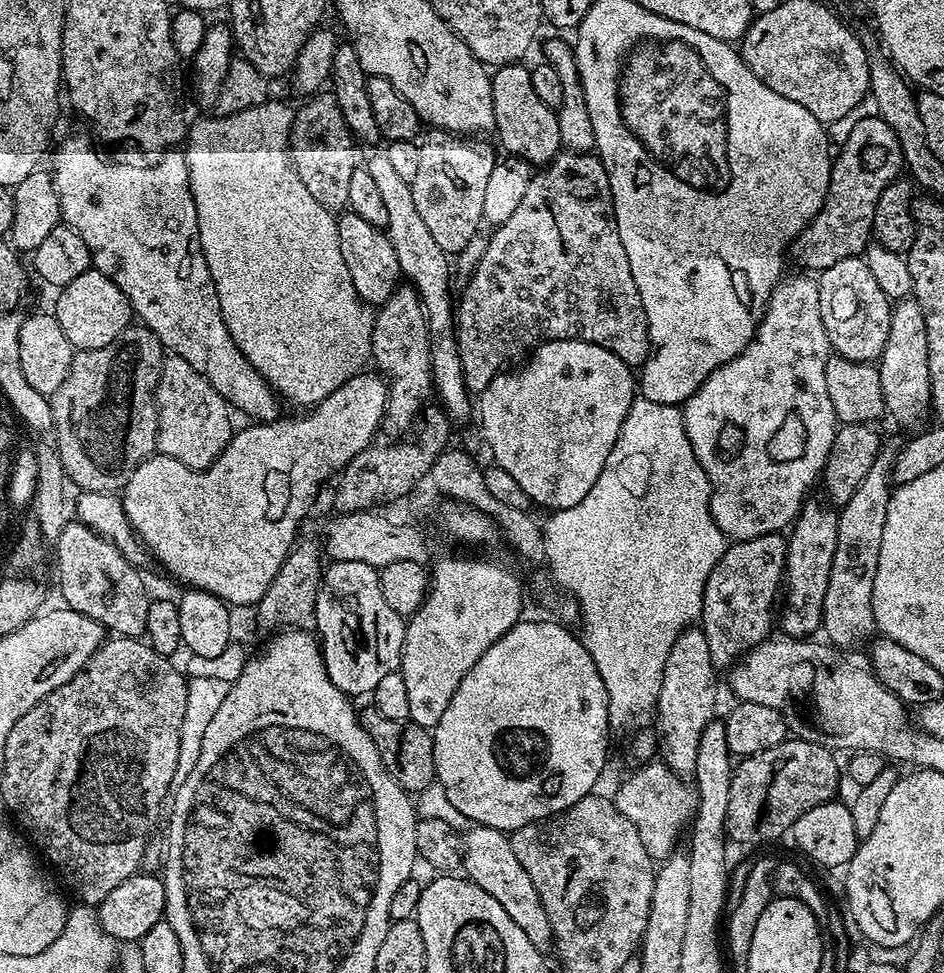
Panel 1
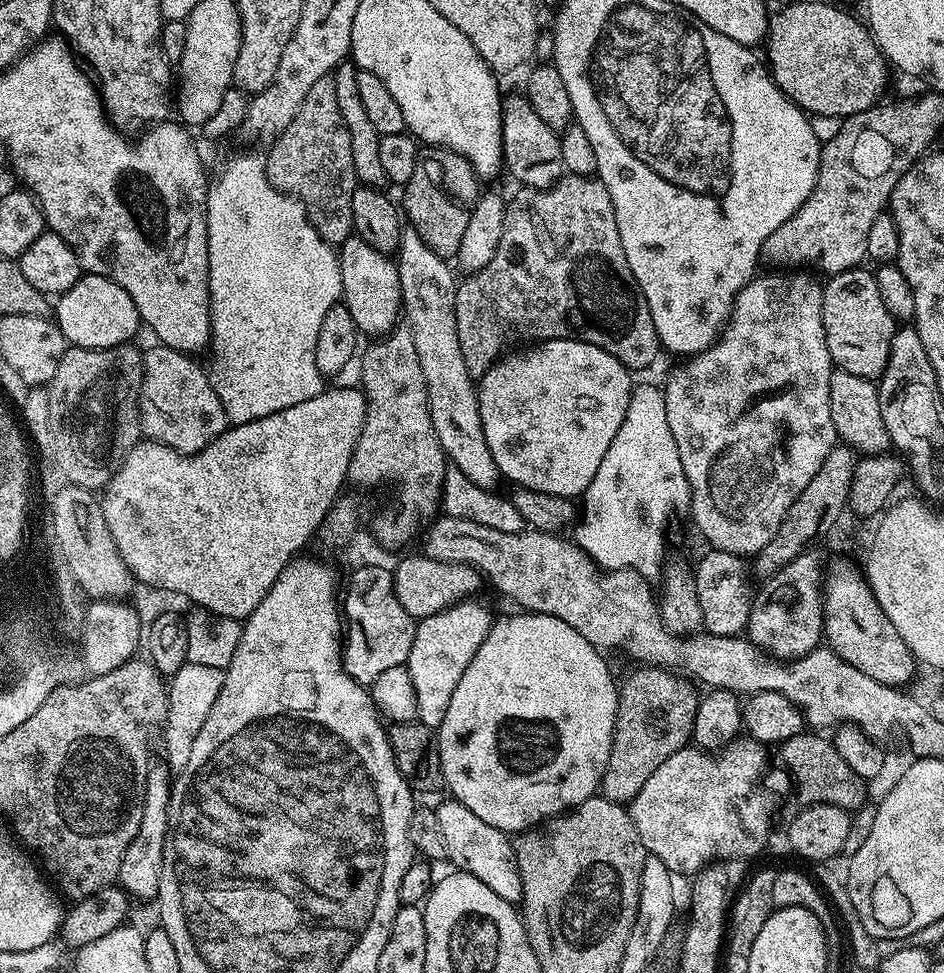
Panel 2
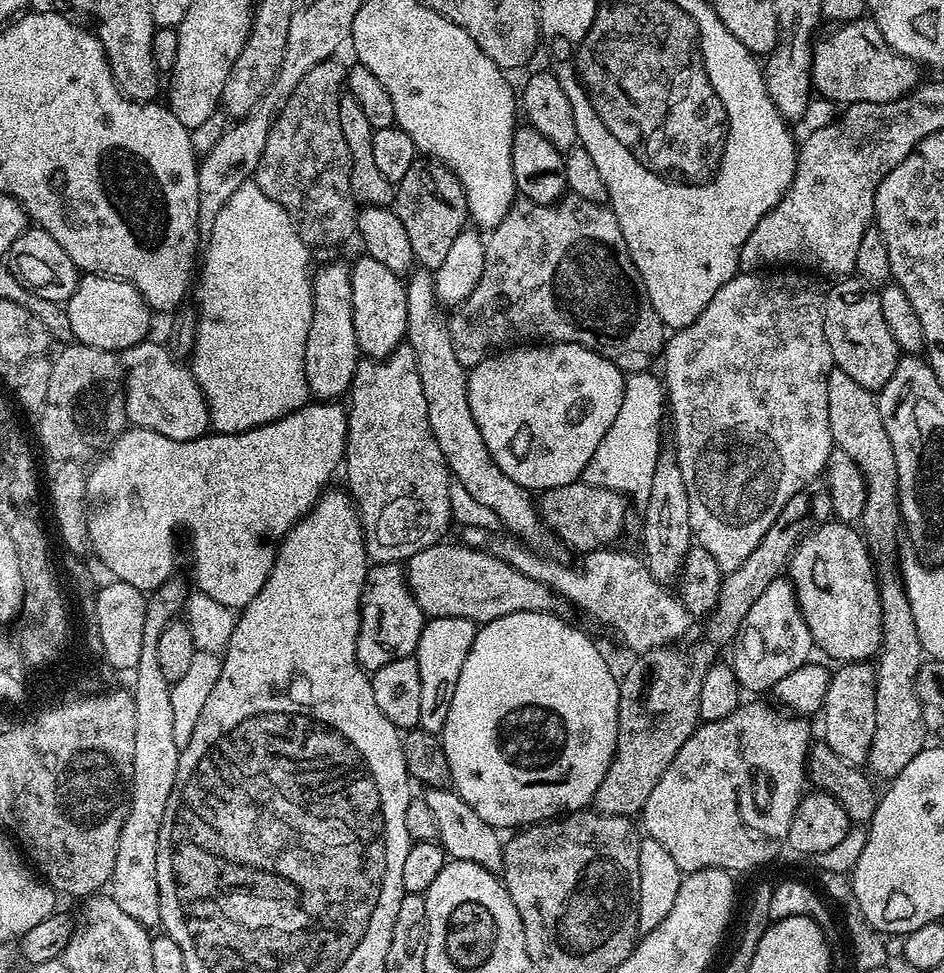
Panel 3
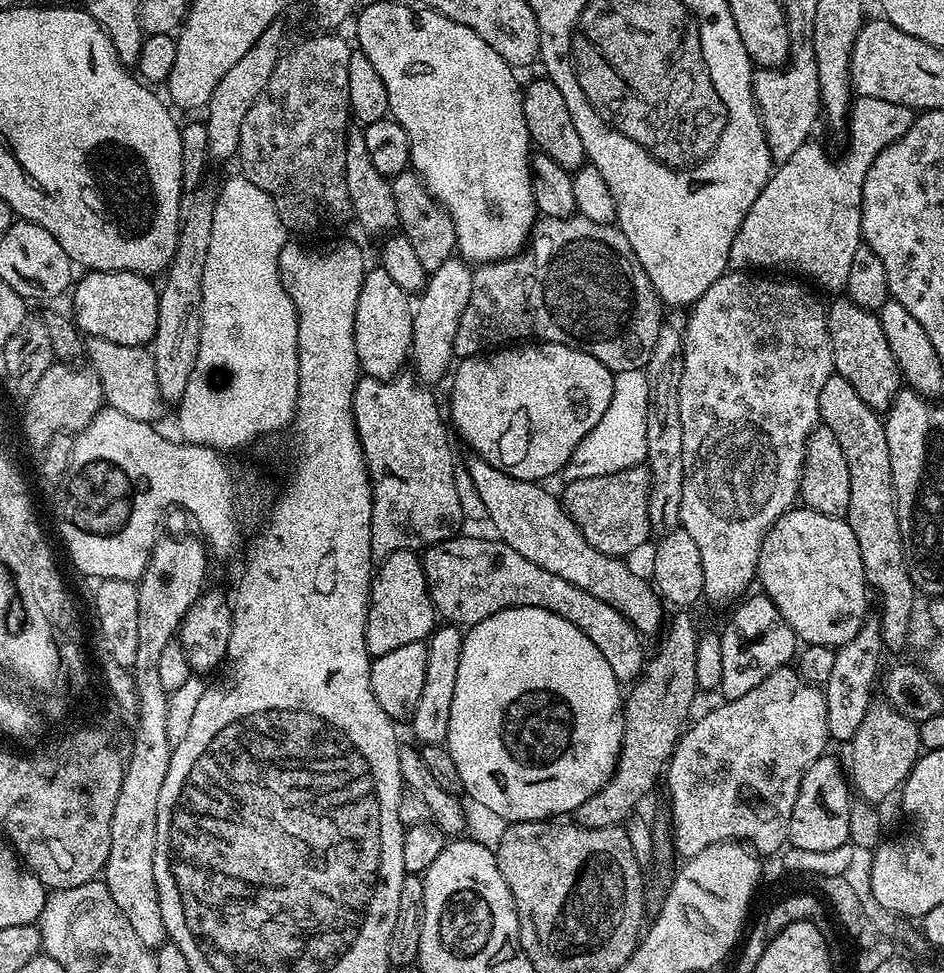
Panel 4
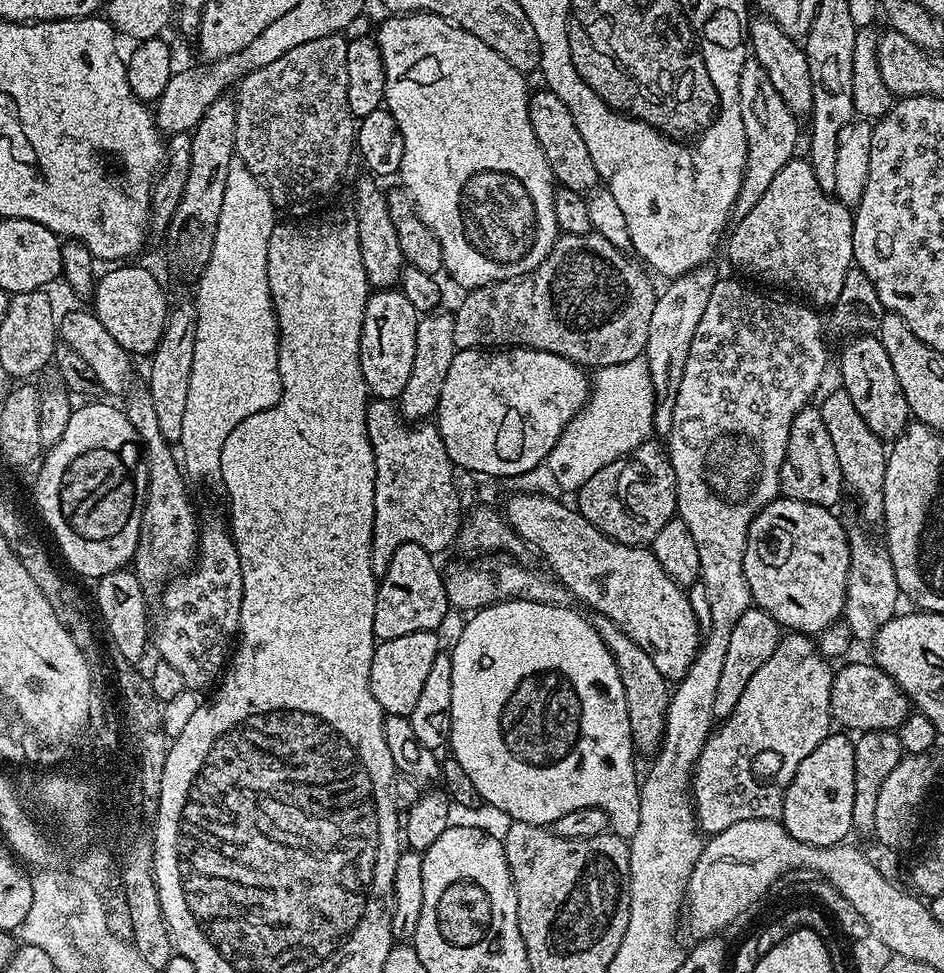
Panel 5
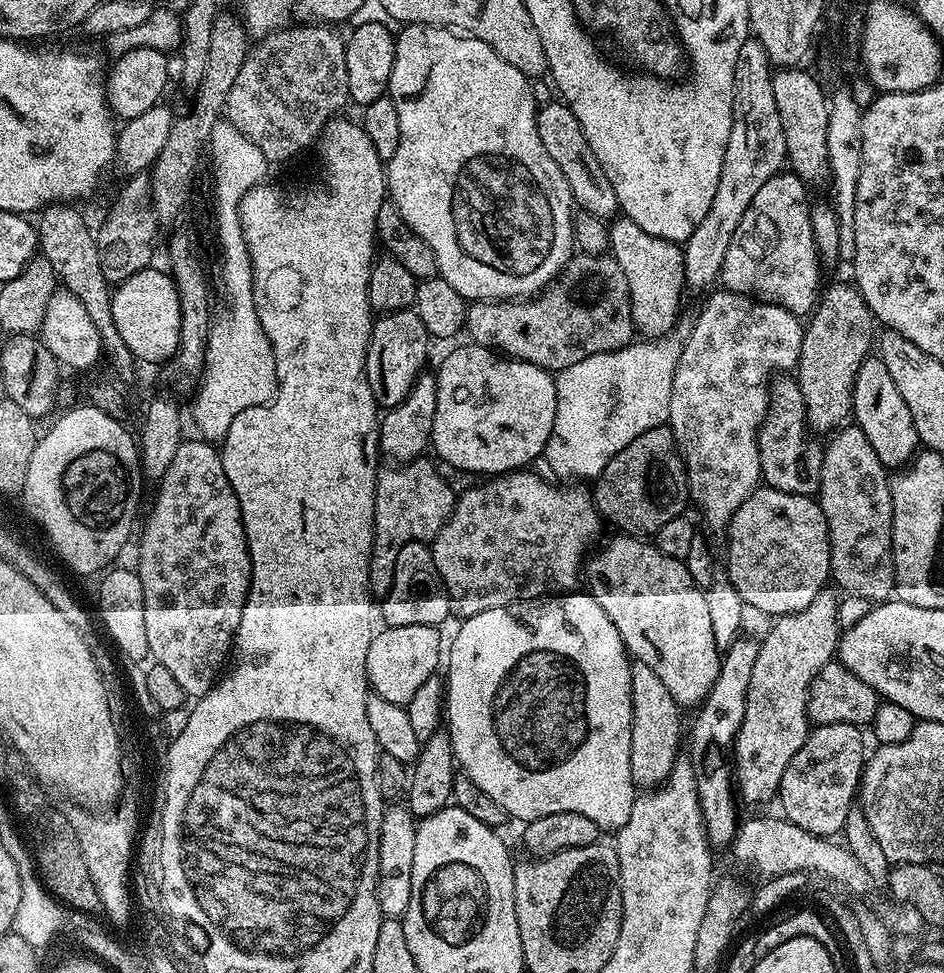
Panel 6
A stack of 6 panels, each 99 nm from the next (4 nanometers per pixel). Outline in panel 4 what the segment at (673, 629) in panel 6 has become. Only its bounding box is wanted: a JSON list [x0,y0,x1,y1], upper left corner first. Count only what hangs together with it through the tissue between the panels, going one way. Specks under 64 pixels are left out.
[466,458,665,634]

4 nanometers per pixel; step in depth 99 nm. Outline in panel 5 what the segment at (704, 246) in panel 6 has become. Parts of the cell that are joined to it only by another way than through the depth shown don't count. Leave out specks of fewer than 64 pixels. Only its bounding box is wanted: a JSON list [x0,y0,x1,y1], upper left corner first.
[644,62,800,438]

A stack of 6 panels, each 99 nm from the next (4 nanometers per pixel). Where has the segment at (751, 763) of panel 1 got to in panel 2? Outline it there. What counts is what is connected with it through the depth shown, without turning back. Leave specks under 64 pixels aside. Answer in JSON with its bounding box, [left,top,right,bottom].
[779,730,869,817]

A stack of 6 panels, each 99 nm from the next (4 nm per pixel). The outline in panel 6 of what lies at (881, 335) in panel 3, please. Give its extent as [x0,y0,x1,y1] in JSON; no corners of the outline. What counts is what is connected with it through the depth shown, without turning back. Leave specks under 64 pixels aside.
[851,358,921,470]

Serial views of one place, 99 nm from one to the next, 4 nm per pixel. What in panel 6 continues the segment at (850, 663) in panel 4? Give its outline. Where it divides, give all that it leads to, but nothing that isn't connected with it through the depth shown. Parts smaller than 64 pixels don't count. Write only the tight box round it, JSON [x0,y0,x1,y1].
[818,424,896,604]

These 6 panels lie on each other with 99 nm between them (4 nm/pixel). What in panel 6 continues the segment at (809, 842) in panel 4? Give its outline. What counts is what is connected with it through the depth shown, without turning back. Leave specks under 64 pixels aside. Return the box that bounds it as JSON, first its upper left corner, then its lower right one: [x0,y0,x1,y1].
[778,724,865,838]

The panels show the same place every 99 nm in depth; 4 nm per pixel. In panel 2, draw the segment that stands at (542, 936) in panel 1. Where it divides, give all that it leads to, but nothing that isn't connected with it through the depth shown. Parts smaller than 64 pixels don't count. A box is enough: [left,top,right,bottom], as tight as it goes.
[435,798,522,904]

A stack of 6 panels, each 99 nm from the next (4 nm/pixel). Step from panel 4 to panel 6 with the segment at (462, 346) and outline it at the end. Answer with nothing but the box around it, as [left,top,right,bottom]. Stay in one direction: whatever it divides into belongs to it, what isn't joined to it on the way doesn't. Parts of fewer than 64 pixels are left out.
[464,254,634,374]

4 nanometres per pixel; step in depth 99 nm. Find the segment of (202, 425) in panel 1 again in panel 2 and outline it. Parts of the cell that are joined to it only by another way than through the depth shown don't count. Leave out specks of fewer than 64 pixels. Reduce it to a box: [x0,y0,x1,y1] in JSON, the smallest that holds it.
[140,343,230,456]

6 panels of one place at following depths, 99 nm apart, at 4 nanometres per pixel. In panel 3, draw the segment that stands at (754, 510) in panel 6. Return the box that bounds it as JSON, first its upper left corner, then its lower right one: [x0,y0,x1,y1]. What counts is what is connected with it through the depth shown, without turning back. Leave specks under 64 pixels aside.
[786,522,882,662]

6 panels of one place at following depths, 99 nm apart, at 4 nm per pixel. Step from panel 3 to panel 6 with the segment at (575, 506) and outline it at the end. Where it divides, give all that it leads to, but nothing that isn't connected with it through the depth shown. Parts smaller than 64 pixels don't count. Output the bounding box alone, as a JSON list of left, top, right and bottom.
[594,426,689,538]

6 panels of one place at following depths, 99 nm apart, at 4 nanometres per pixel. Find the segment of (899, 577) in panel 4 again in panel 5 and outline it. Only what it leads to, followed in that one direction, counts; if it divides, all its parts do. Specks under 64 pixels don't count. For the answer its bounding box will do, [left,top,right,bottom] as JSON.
[818,390,888,525]

